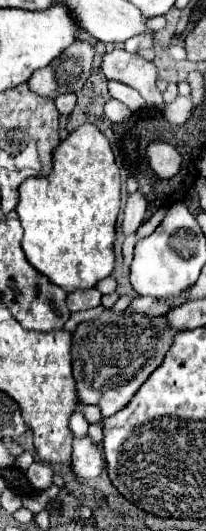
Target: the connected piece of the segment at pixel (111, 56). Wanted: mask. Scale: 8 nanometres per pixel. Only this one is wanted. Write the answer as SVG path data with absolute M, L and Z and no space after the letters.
M112 49L102 57L102 71L106 79L114 79L134 87L146 99L148 108L162 109L164 100L156 87L156 65L142 59L138 53Z

